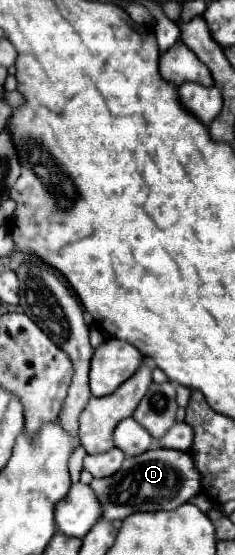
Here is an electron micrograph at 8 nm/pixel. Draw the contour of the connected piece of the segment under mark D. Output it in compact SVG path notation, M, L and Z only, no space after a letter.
M152 446L140 456L126 458L122 468L108 478L94 478L90 482L92 490L104 506L102 520L124 520L134 512L156 512L156 510L174 510L186 504L190 498L202 490L202 474L196 468L192 456L182 450Z

